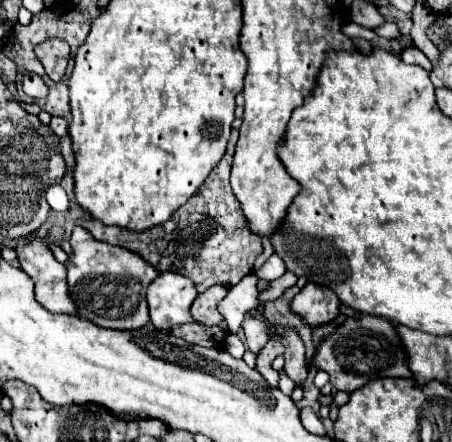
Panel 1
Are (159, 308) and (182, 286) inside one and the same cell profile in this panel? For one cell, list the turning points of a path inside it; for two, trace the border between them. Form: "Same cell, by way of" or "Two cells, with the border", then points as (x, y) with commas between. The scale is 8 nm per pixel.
Same cell, by way of (164, 295)

